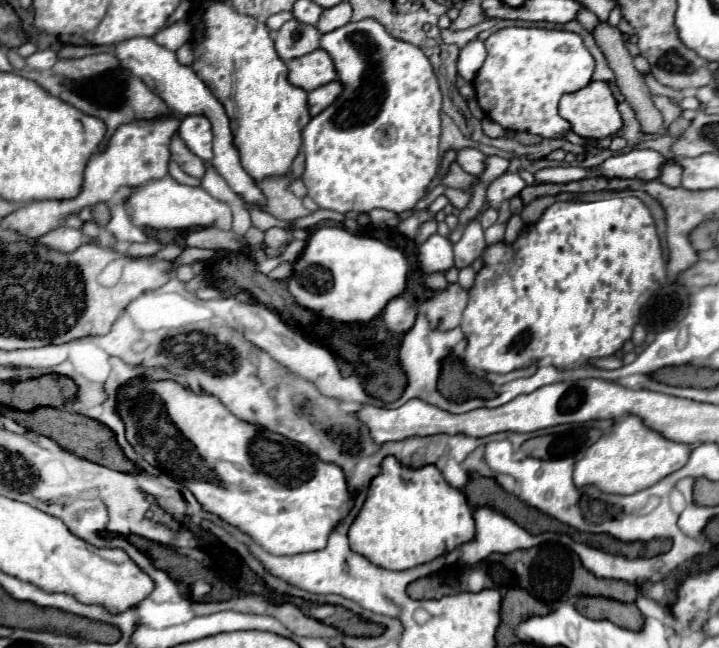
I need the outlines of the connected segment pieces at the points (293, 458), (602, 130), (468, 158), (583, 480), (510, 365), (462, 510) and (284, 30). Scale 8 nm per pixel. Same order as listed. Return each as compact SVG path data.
M132 380L118 392L118 412L126 422L126 438L154 468L186 486L206 512L220 516L224 522L246 532L256 544L270 554L290 556L314 552L326 546L330 532L354 508L358 492L348 488L346 476L338 464L320 462L306 446L288 442L280 434L272 434L260 426L238 420L218 398L210 394L194 394L176 382Z
M590 82L578 92L564 94L564 98L560 100L560 116L572 124L572 132L584 138L592 138L592 140L616 136L624 128L622 114L618 112L618 102L608 82Z
M462 148L458 150L458 156L456 156L456 162L468 172L468 174L474 174L474 176L480 176L484 172L484 154L476 148Z
M626 416L616 420L612 430L584 452L584 456L574 466L572 478L576 488L596 486L598 490L608 494L634 494L656 484L664 476L680 470L686 464L690 450L692 446L688 444L666 440L654 430L648 430L640 422L640 418Z
M612 192L612 196L606 200L596 200L596 202L554 202L550 208L544 210L544 214L530 226L526 226L518 238L512 244L506 242L496 242L496 244L488 244L484 248L482 254L482 268L476 272L474 284L468 290L468 306L462 314L462 332L466 336L466 352L464 352L464 366L478 370L478 372L486 372L486 374L508 374L512 370L520 370L520 368L528 368L530 364L536 364L538 360L550 356L552 358L552 366L560 368L560 370L574 370L574 368L582 368L588 366L592 358L608 358L614 356L622 344L626 340L630 340L634 326L640 320L640 312L642 306L652 298L652 294L656 294L664 284L666 284L666 262L662 256L662 246L660 246L660 238L656 234L656 226L652 220L650 210L644 206L644 202L636 196L628 195L626 192Z
M388 456L382 462L382 474L372 480L370 494L364 502L364 508L356 516L354 524L348 530L350 548L364 558L368 558L372 564L386 568L386 570L410 570L414 566L432 562L438 556L444 556L452 550L456 550L460 544L466 544L474 540L476 524L472 510L468 506L468 500L462 490L456 490L448 486L448 482L442 478L440 470L436 466L424 466L420 470L410 470L406 466L400 466L400 462L394 456Z
M288 20L274 38L278 56L288 62L292 58L304 56L316 48L320 48L320 32L316 26L302 24L298 20Z

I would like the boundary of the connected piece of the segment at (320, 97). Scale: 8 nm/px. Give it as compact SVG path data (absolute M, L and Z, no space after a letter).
M334 80L330 84L324 84L312 92L308 92L308 108L310 108L310 116L320 114L320 110L324 110L324 106L330 106L336 96L340 94L340 82Z

